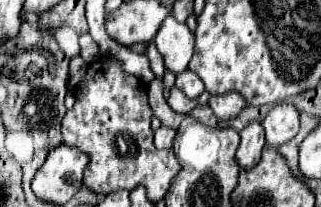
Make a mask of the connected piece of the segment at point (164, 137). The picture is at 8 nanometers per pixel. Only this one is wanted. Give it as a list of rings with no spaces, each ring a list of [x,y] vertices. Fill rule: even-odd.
[[[161,126],[159,130],[155,130],[155,146],[157,146],[159,150],[171,148],[171,146],[173,146],[173,138],[175,138],[175,130],[171,130],[171,128]]]

